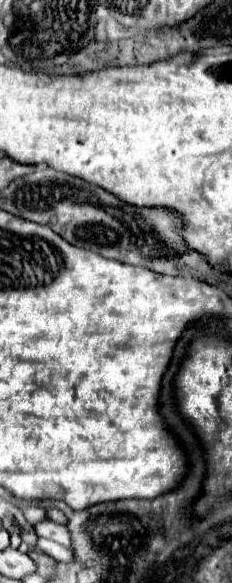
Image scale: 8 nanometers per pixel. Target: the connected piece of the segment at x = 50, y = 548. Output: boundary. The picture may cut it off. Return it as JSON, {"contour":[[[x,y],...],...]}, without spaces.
{"contour":[[[38,538],[38,548],[40,548],[44,554],[52,556],[54,560],[66,560],[66,562],[68,562],[68,560],[72,558],[72,552],[70,552],[66,546],[56,544],[56,542],[52,542],[52,540]]]}

